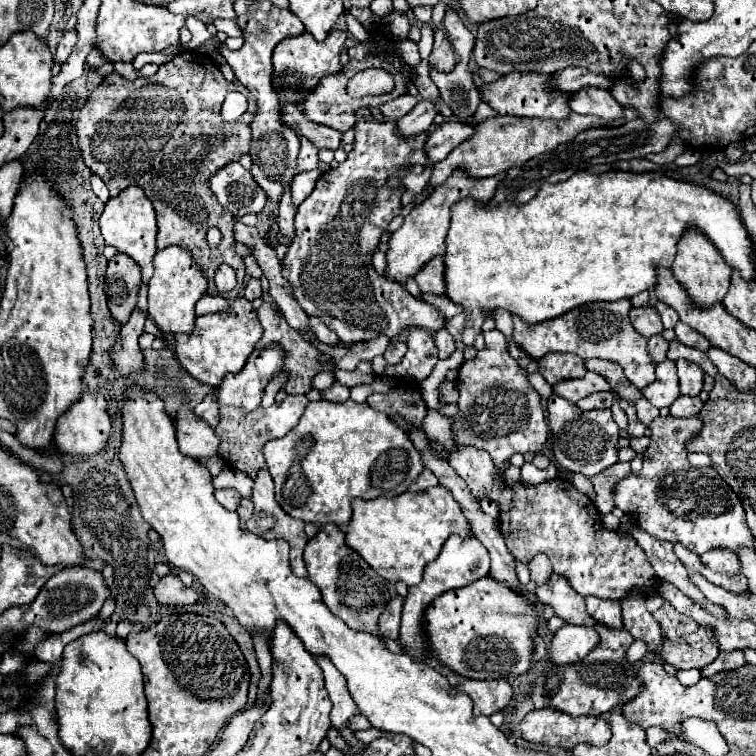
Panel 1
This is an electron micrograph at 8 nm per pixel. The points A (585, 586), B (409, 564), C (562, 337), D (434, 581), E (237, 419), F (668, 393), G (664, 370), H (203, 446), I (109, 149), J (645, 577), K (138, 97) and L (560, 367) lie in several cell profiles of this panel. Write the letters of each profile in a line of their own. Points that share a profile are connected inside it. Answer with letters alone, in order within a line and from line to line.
A J
B
C
D
E
F G
H
I K
L

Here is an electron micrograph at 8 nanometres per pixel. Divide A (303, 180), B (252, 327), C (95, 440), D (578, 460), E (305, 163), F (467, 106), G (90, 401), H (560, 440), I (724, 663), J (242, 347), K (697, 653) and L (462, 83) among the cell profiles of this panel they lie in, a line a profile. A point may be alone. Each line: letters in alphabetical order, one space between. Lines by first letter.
A
B J
C G
D H
E
F L
I
K

